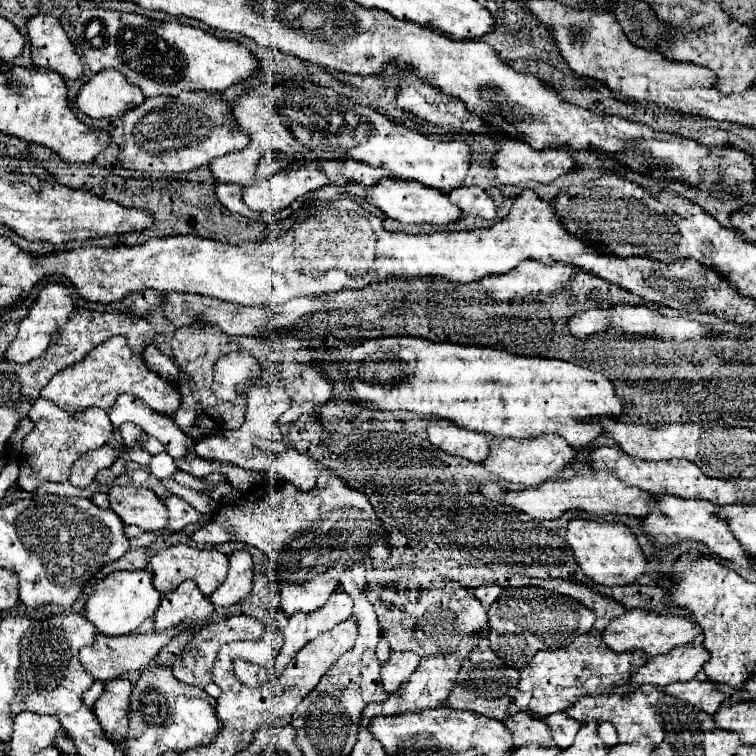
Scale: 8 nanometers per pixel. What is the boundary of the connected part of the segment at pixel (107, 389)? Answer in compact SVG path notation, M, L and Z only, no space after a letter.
M114 337L108 339L106 343L98 345L94 351L90 351L90 355L86 357L86 363L78 363L78 367L70 367L66 371L60 371L58 375L54 375L54 379L50 379L50 383L40 391L40 397L50 399L52 403L56 403L60 409L64 409L66 413L80 413L86 411L90 407L100 407L106 413L110 413L110 409L116 403L116 397L122 393L132 393L138 399L142 399L152 411L162 413L166 417L170 417L172 421L176 419L176 411L180 407L180 393L178 387L174 383L170 383L168 379L160 377L158 373L154 373L142 359L142 355L136 355L126 337Z

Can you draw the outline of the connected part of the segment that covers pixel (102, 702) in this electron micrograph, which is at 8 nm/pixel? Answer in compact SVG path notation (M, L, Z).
M110 679L104 683L104 693L94 703L94 713L102 729L112 737L126 737L126 707L130 703L132 683L128 679Z

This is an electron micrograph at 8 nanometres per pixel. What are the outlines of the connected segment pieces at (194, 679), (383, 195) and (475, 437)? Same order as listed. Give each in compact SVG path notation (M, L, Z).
M232 615L220 623L208 623L204 625L182 649L182 657L172 665L174 669L174 677L186 685L194 685L204 689L212 679L210 679L210 671L214 667L214 659L218 649L226 643L226 641L240 641L240 639L250 639L250 641L258 641L264 633L264 625L248 615Z
M382 179L382 183L378 183L376 187L362 187L362 185L350 185L352 193L356 197L368 199L374 207L378 207L384 215L388 215L390 219L396 219L400 223L430 223L430 225L448 225L454 221L460 221L464 215L462 211L450 203L448 195L444 195L438 189L426 187L422 183L414 183L414 181L398 181L398 179Z
M440 419L430 421L428 425L428 439L434 447L464 457L474 463L486 461L490 453L490 441L492 437L486 433L476 431L462 431L460 427L454 427L454 423L446 423Z

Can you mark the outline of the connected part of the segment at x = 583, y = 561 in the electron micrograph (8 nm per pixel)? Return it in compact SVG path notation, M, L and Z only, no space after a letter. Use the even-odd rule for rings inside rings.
M572 519L568 523L568 545L572 547L576 563L580 565L582 573L598 585L606 585L606 587L634 585L636 579L646 573L646 565L648 565L646 557L634 533L626 525Z

